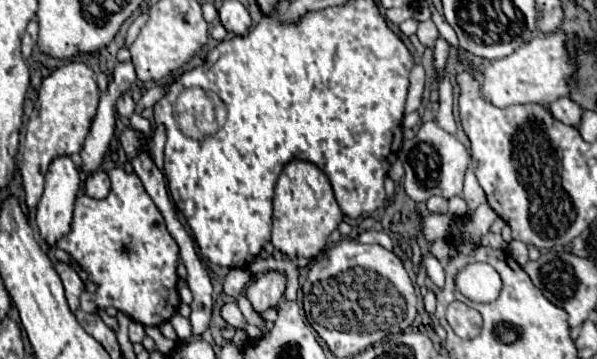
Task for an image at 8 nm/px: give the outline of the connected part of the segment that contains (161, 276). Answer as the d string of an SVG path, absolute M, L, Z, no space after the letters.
M122 167L108 171L112 175L112 189L104 199L92 199L80 195L74 207L72 231L58 241L70 257L84 267L92 281L98 285L96 293L80 297L84 311L96 311L96 307L116 307L126 313L132 321L142 325L162 325L172 319L180 307L178 295L178 245L164 225L164 217L154 205L150 195L144 191L142 181L134 175L120 175Z

